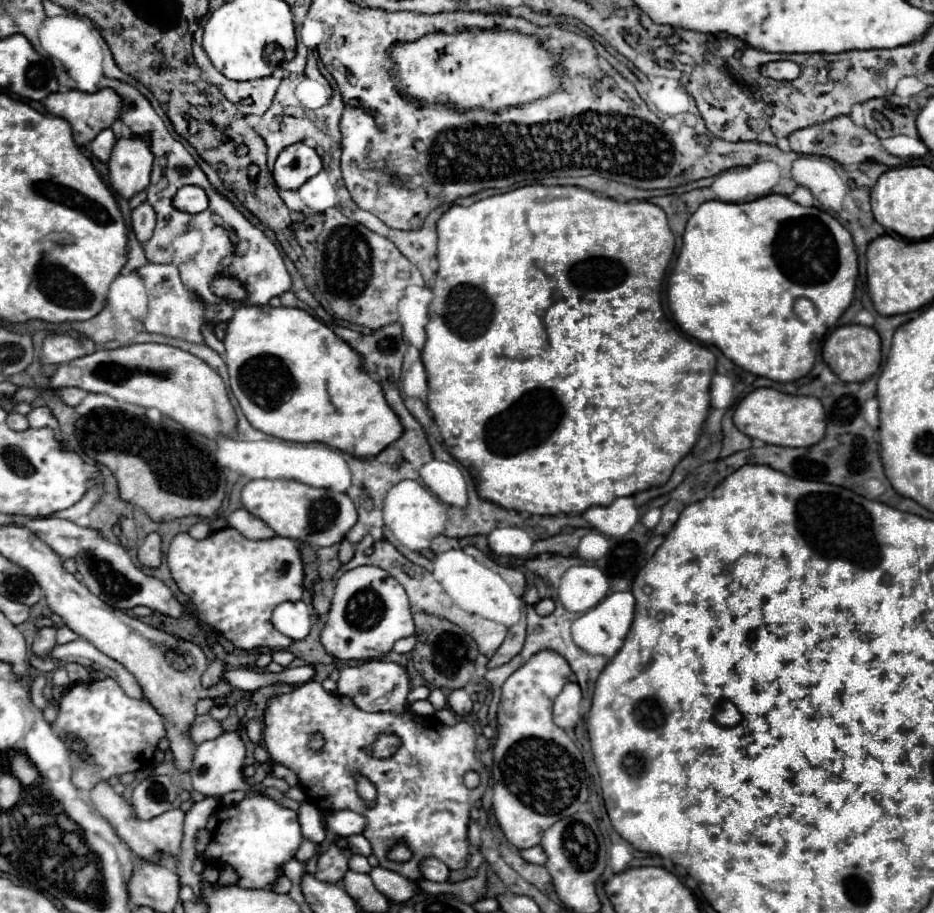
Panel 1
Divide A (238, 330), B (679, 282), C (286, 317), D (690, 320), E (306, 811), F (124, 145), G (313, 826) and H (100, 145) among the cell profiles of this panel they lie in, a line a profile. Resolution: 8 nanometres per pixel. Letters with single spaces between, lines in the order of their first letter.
A C
B D
E G
F
H

